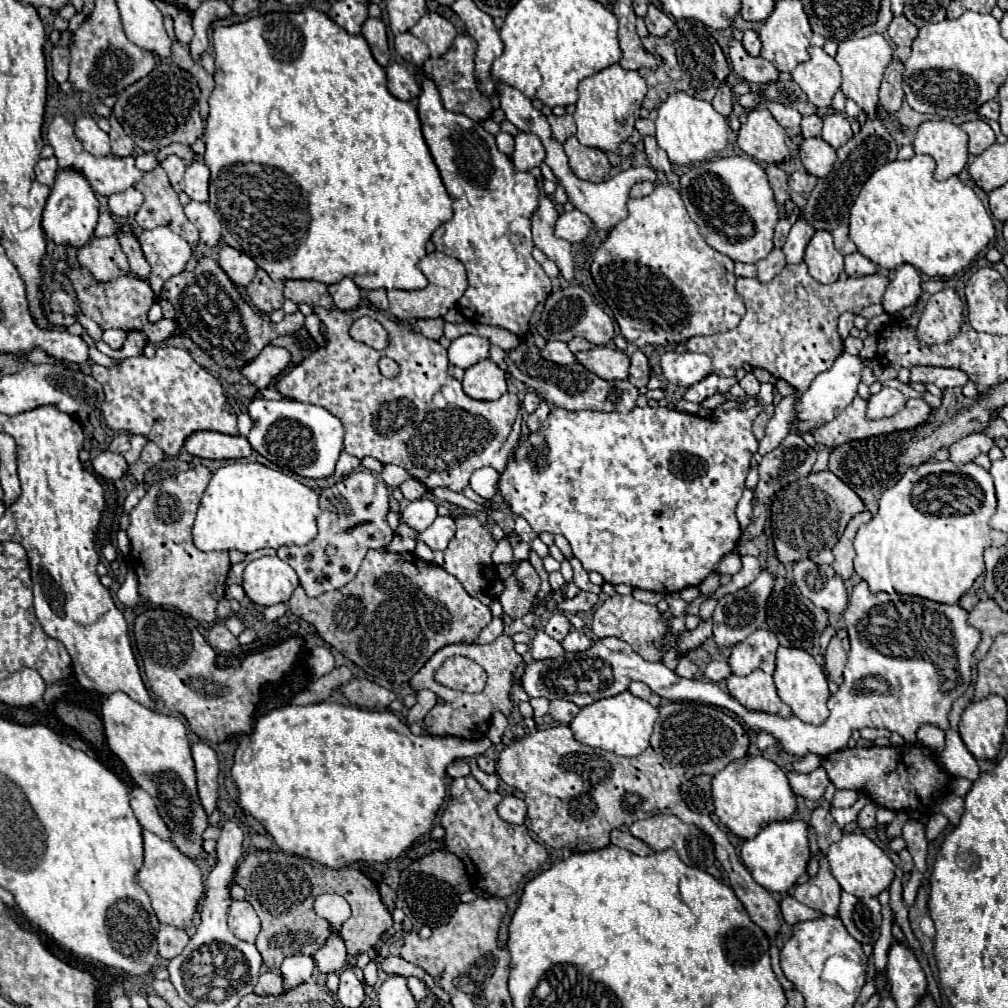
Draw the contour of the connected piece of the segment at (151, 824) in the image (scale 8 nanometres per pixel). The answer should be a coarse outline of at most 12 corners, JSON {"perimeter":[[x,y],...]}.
{"perimeter":[[142,788],[130,790],[138,822],[146,830],[170,840],[166,824],[150,794]]}

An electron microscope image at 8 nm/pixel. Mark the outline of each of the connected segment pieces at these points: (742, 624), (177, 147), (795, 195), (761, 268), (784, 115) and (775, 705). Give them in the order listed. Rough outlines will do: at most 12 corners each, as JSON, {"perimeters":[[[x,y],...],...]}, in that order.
{"perimeters":[[[774,576],[718,600],[714,642],[732,648],[766,620]],[[172,143],[156,154],[162,162],[173,154],[184,160],[193,160],[195,155],[190,146]],[[794,172],[788,180],[792,202],[802,208],[818,178]],[[774,248],[756,264],[756,278],[770,282],[780,274],[786,260],[782,250]],[[762,98],[758,108],[768,108],[790,138],[800,136],[798,110]],[[762,670],[732,674],[726,688],[746,710],[792,716]]]}

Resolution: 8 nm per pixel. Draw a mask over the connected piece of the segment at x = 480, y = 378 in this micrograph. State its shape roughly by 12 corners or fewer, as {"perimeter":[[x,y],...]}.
{"perimeter":[[492,360],[464,372],[464,392],[476,400],[498,400],[506,372]]}

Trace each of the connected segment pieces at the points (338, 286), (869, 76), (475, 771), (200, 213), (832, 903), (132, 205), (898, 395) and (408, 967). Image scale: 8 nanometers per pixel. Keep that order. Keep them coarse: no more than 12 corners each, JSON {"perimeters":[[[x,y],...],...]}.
{"perimeters":[[[350,278],[330,284],[334,306],[352,310],[360,302],[360,290]],[[880,34],[838,42],[842,92],[868,116],[892,48]],[[470,760],[472,776],[490,792],[498,788],[498,776],[486,774]],[[188,202],[186,218],[208,246],[220,242],[220,220],[208,204]],[[826,858],[820,872],[792,896],[838,918],[840,884]],[[136,188],[108,196],[114,216],[134,218],[144,198]],[[882,388],[868,400],[868,418],[888,418],[906,406],[898,388]],[[388,956],[382,968],[388,976],[416,976],[434,990],[440,1000],[448,1002],[448,994],[434,984],[418,966],[404,958]]]}

